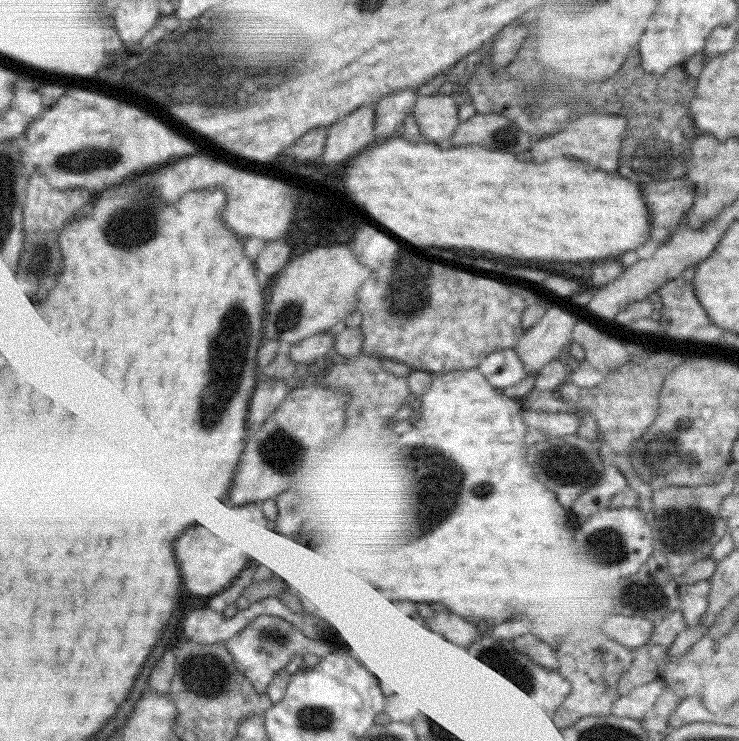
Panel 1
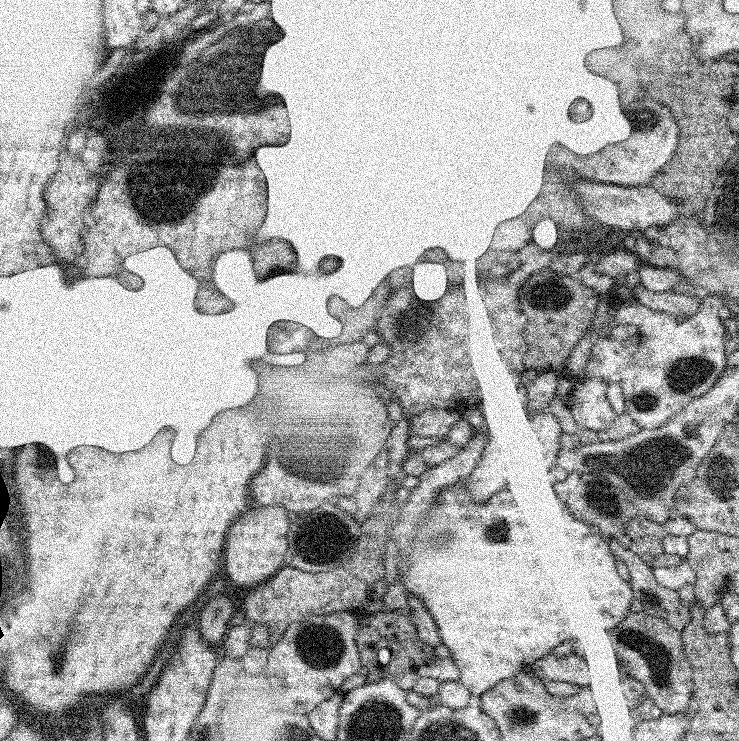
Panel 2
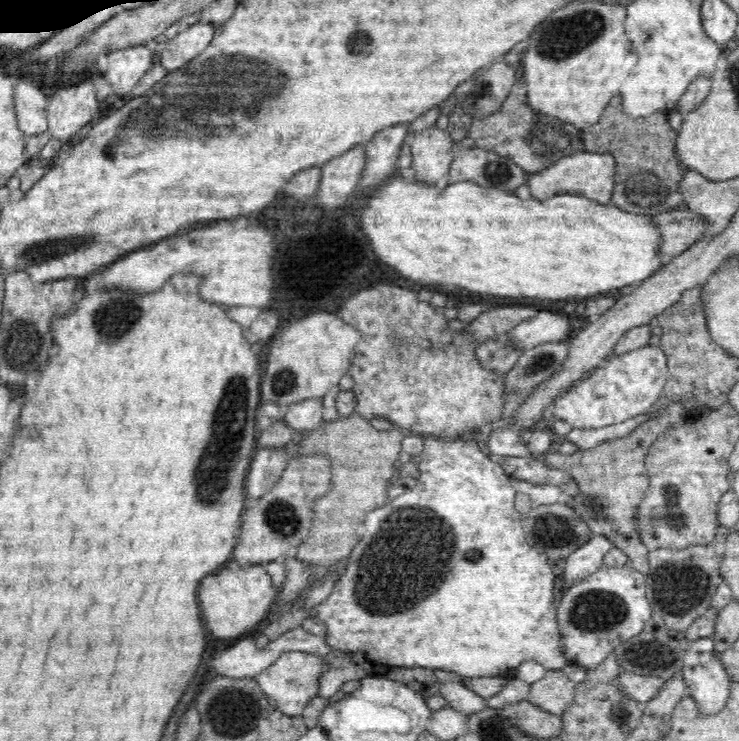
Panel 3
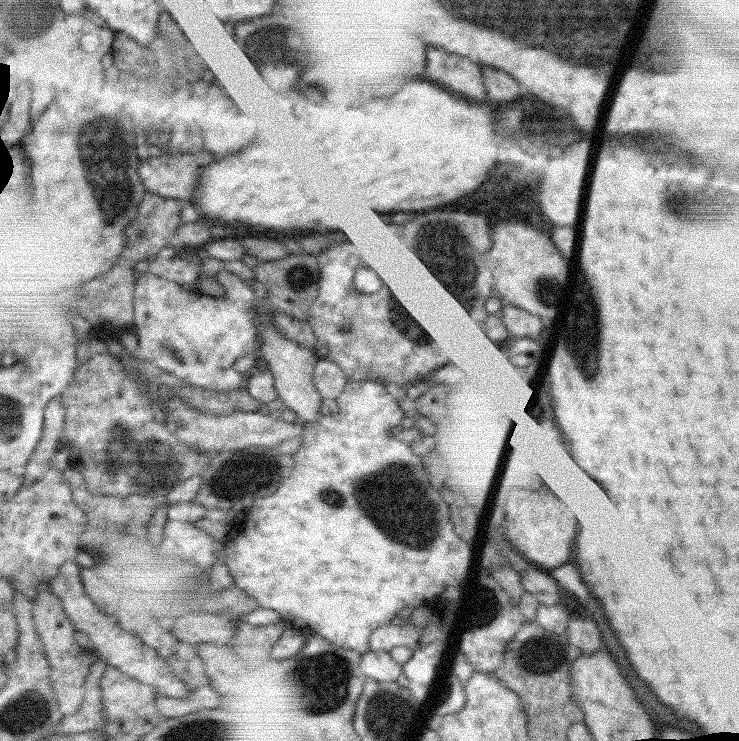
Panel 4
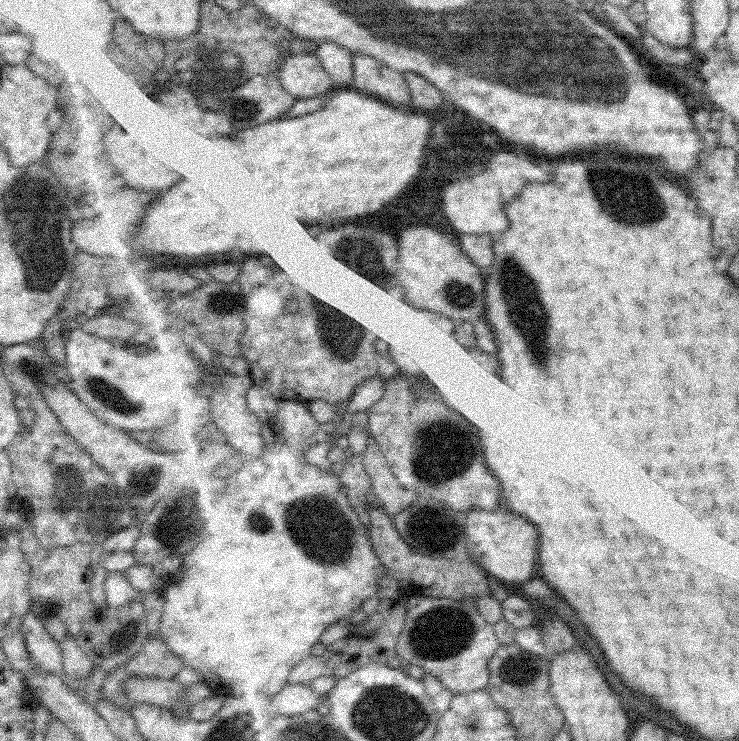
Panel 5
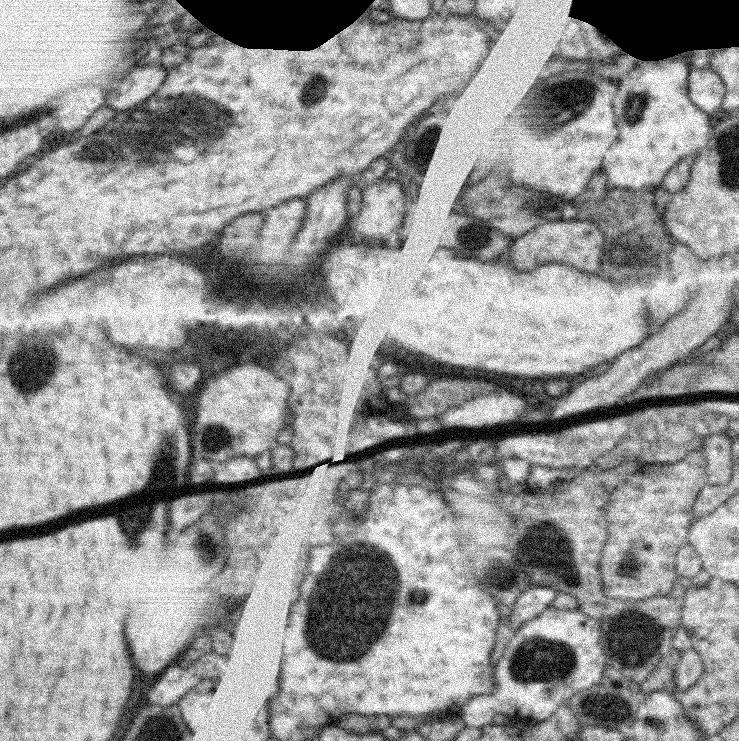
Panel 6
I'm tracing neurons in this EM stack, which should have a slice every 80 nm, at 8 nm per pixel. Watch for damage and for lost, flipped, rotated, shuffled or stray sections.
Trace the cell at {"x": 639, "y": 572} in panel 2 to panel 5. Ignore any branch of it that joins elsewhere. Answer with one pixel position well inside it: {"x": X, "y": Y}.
{"x": 110, "y": 639}

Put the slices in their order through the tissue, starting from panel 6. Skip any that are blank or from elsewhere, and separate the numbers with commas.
6, 3, 1, 4, 5, 2

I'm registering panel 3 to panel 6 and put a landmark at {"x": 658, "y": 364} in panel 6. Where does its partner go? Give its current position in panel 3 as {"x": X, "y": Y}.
{"x": 686, "y": 285}

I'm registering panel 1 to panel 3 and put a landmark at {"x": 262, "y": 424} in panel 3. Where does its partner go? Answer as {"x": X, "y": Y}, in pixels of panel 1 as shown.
{"x": 261, "y": 365}

